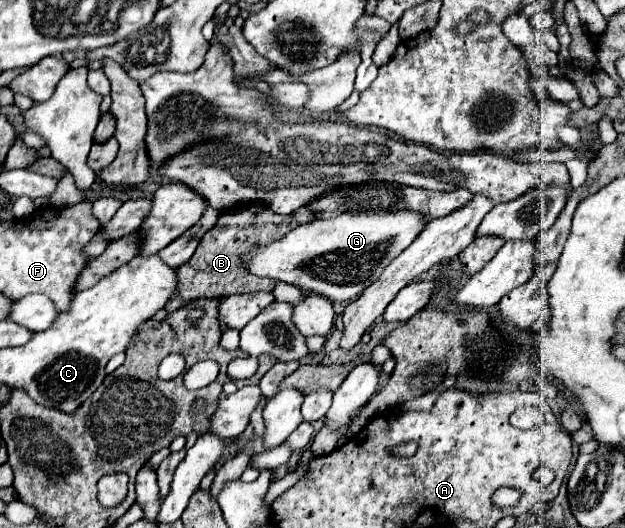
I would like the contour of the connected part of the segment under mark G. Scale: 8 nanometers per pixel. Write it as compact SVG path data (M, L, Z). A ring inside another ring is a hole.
M412 210L340 214L328 220L318 218L294 228L270 246L254 248L244 260L248 270L256 276L284 280L302 290L326 296L332 302L348 302L362 294L384 268L416 240L426 224L424 214L412 214Z

